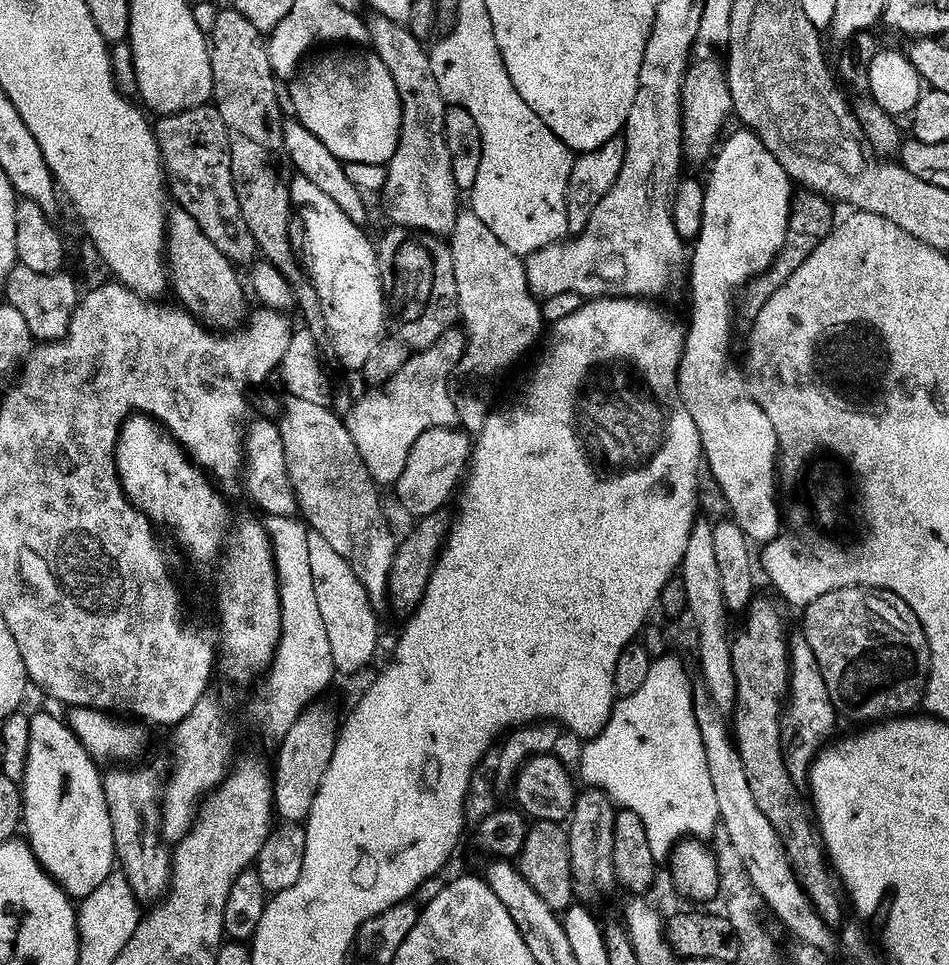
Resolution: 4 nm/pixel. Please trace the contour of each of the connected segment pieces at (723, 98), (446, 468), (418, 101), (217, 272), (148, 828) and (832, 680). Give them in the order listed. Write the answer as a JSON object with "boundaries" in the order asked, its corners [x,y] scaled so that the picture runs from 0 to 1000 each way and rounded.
{"boundaries":[[[[754,62],[726,65],[725,74],[721,76],[721,88],[717,98],[717,131],[721,139],[720,161],[724,165],[726,162],[729,166],[745,167],[751,161],[752,150],[756,148],[754,140],[758,139],[763,123],[769,120],[770,116],[771,103],[760,63],[759,66]]],[[[481,441],[474,444],[451,444],[445,450],[440,450],[440,458],[436,458],[436,462],[432,462],[432,475],[428,475],[428,483],[416,499],[415,509],[417,509],[418,516],[421,517],[423,524],[434,534],[434,537],[451,535],[455,531],[465,530],[469,525],[468,521],[475,516],[476,509],[478,509],[477,514],[482,509],[483,503],[494,484],[495,469],[499,463],[495,452],[493,456],[492,450],[484,448],[483,445],[484,442]]],[[[395,15],[389,18],[386,21],[387,45],[391,53],[407,64],[407,73],[411,73],[411,81],[415,81],[415,93],[419,93],[421,107],[419,151],[405,175],[405,216],[414,233],[471,246],[481,229],[483,196],[478,176],[474,176],[474,155],[470,155],[470,105],[462,93],[462,85],[457,85],[457,73],[453,73],[453,60],[445,42],[420,21]]],[[[189,213],[182,215],[176,221],[175,224],[175,241],[174,241],[174,266],[175,272],[178,276],[178,287],[182,294],[181,301],[184,301],[189,311],[193,316],[203,317],[202,315],[211,315],[213,321],[212,328],[214,333],[221,338],[223,336],[228,338],[244,338],[252,331],[256,331],[258,323],[260,322],[261,316],[257,311],[257,303],[259,307],[259,301],[257,301],[251,288],[249,286],[250,279],[247,277],[244,270],[240,269],[233,260],[216,242],[213,241],[212,235],[209,234],[204,226],[197,222],[194,216]]],[[[118,794],[115,800],[109,801],[110,826],[116,844],[116,856],[118,867],[122,878],[121,890],[124,892],[125,903],[131,905],[137,914],[139,925],[149,935],[164,935],[177,923],[179,911],[179,883],[173,880],[169,861],[169,839],[165,833],[166,817],[156,809],[156,800],[152,796],[139,796],[143,794]]],[[[907,605],[880,609],[870,616],[862,616],[858,624],[845,631],[845,638],[845,660],[857,675],[878,732],[886,743],[910,746],[906,748],[926,748],[964,739],[970,733],[974,712],[978,710],[978,695],[982,693],[980,669],[965,634],[959,632],[946,616],[932,609],[909,609]]]]}

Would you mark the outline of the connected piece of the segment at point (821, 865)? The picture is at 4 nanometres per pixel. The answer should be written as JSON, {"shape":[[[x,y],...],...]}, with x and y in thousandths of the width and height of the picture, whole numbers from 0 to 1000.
{"shape":[[[793,621],[786,631],[784,640],[784,648],[781,649],[780,656],[774,656],[771,664],[776,733],[770,739],[771,746],[769,742],[769,754],[773,760],[776,777],[782,785],[782,794],[786,798],[786,810],[790,810],[790,820],[795,823],[795,831],[799,831],[799,839],[803,839],[803,844],[807,844],[807,848],[811,848],[811,854],[816,856],[820,868],[826,875],[826,880],[832,889],[835,901],[845,922],[862,943],[866,955],[870,955],[874,962],[881,964],[889,953],[889,941],[885,938],[887,920],[875,903],[870,880],[865,872],[861,855],[858,853],[857,842],[854,840],[848,826],[846,829],[842,819],[839,818],[841,808],[832,802],[832,798],[825,790],[826,777],[822,768],[821,750],[823,737],[827,733],[828,722],[831,720],[832,659],[826,656],[826,642],[822,639],[821,632],[809,622]]]}

